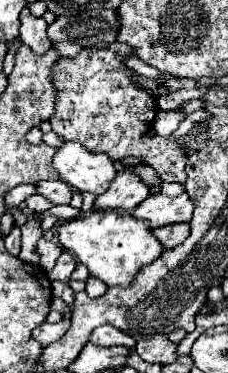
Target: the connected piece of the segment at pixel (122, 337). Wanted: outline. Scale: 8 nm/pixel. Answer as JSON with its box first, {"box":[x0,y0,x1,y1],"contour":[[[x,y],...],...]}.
{"box":[90,325,136,347],"contour":[[[102,325],[96,327],[90,335],[90,343],[98,345],[98,347],[114,347],[114,345],[122,345],[122,347],[134,347],[136,341],[126,335],[124,331],[112,327],[112,325]]]}

